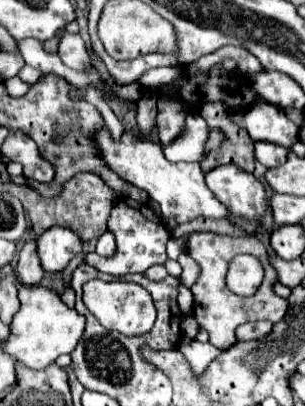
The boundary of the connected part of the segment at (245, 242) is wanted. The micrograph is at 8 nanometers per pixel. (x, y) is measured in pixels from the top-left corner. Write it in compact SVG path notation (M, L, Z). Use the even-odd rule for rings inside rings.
M194 231L194 233L188 235L186 253L200 265L200 275L198 275L196 283L192 285L194 317L196 317L198 325L208 331L212 345L216 345L220 349L232 347L236 343L236 335L234 335L236 327L246 323L246 321L264 321L266 319L266 321L278 323L278 321L284 319L284 315L288 311L288 301L274 293L274 283L278 281L278 275L276 275L276 269L270 265L266 247L262 245L262 241L258 237L254 237L254 235L234 237L234 235ZM238 253L252 253L254 257L260 259L260 263L264 265L264 271L266 271L266 277L264 277L260 289L252 297L234 295L224 283L224 277L226 277L226 271L228 271L228 263Z

